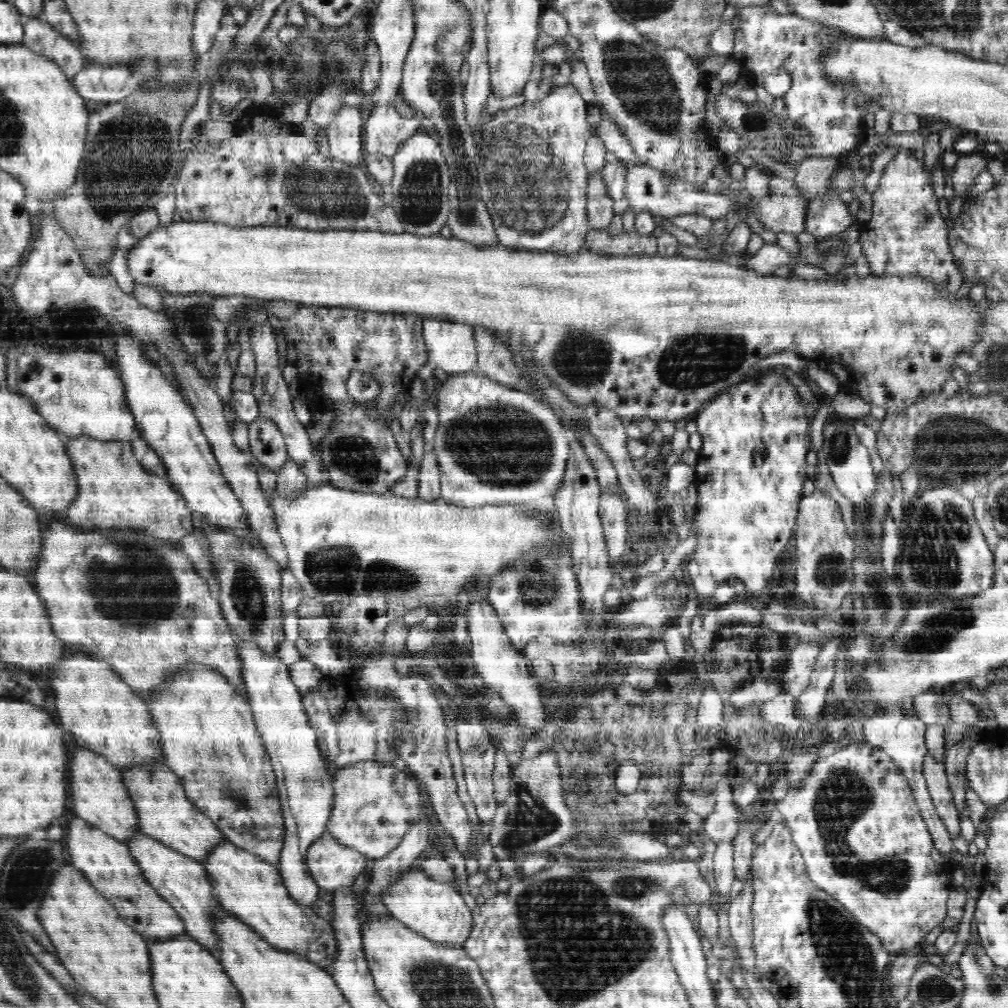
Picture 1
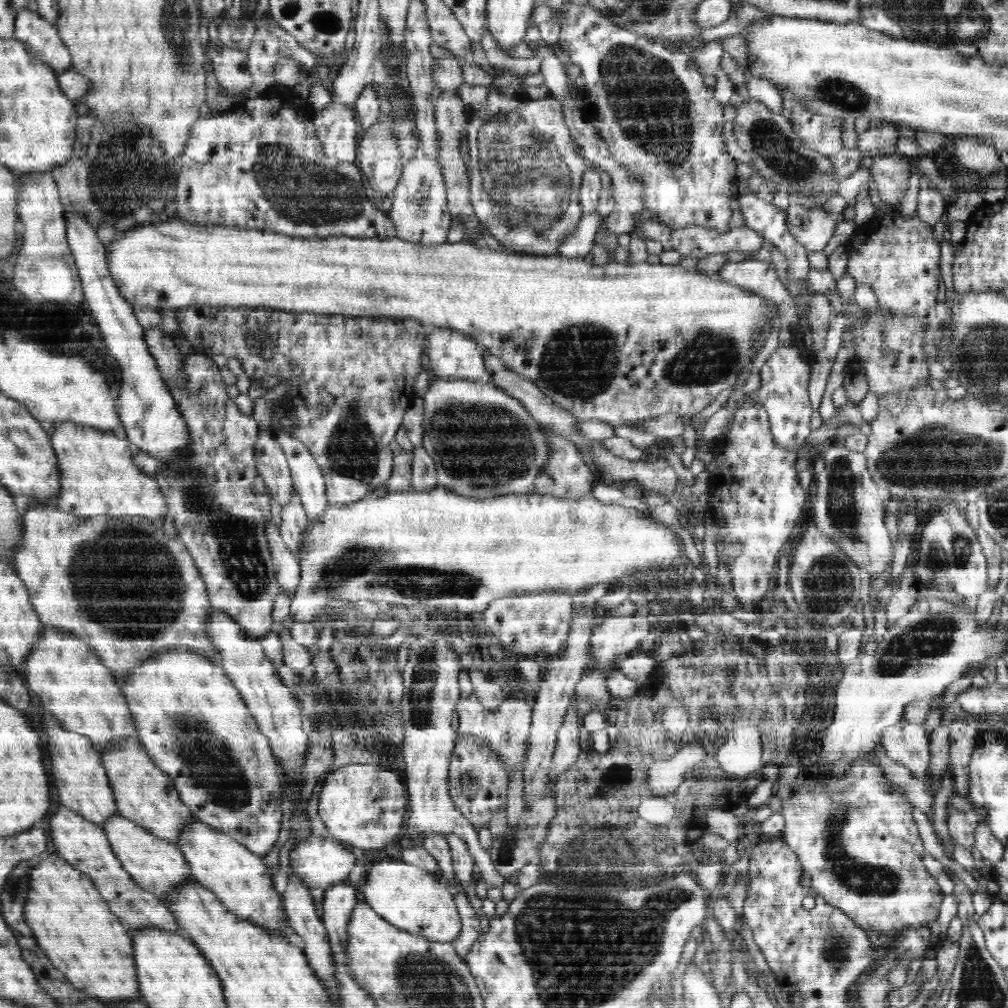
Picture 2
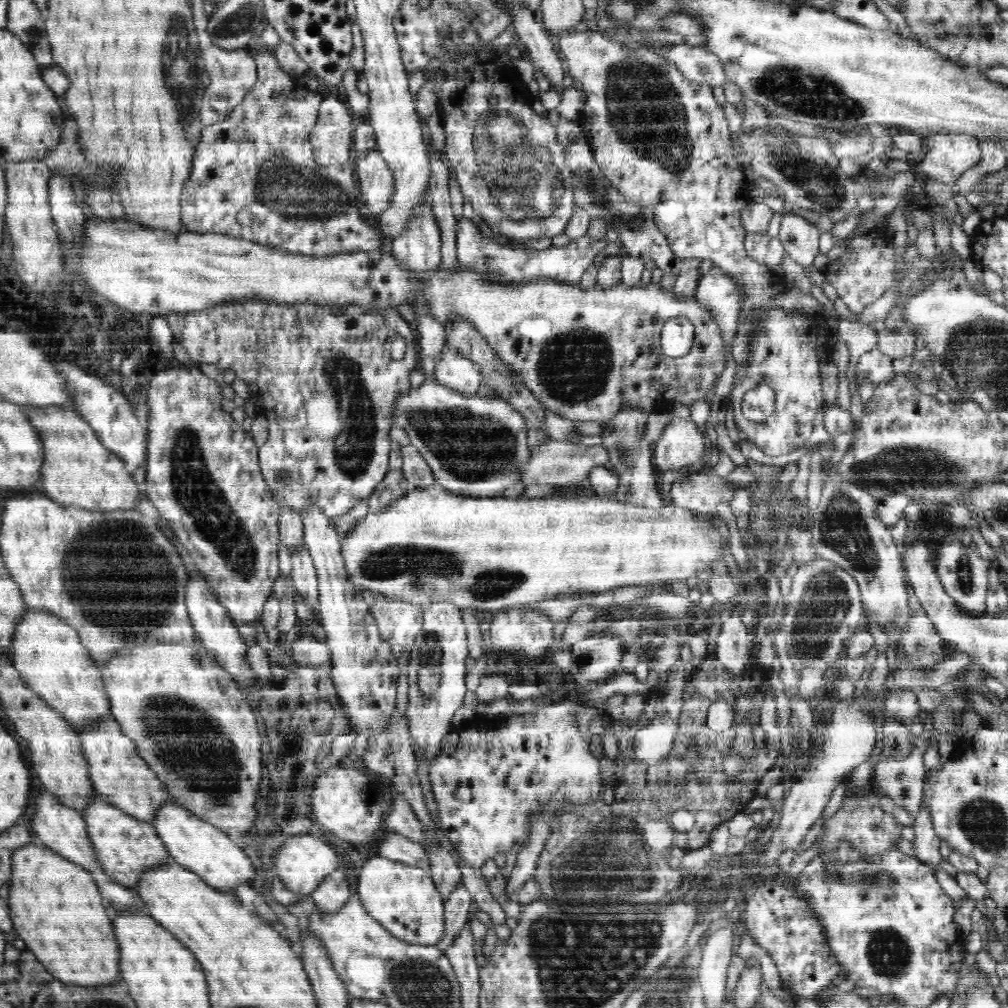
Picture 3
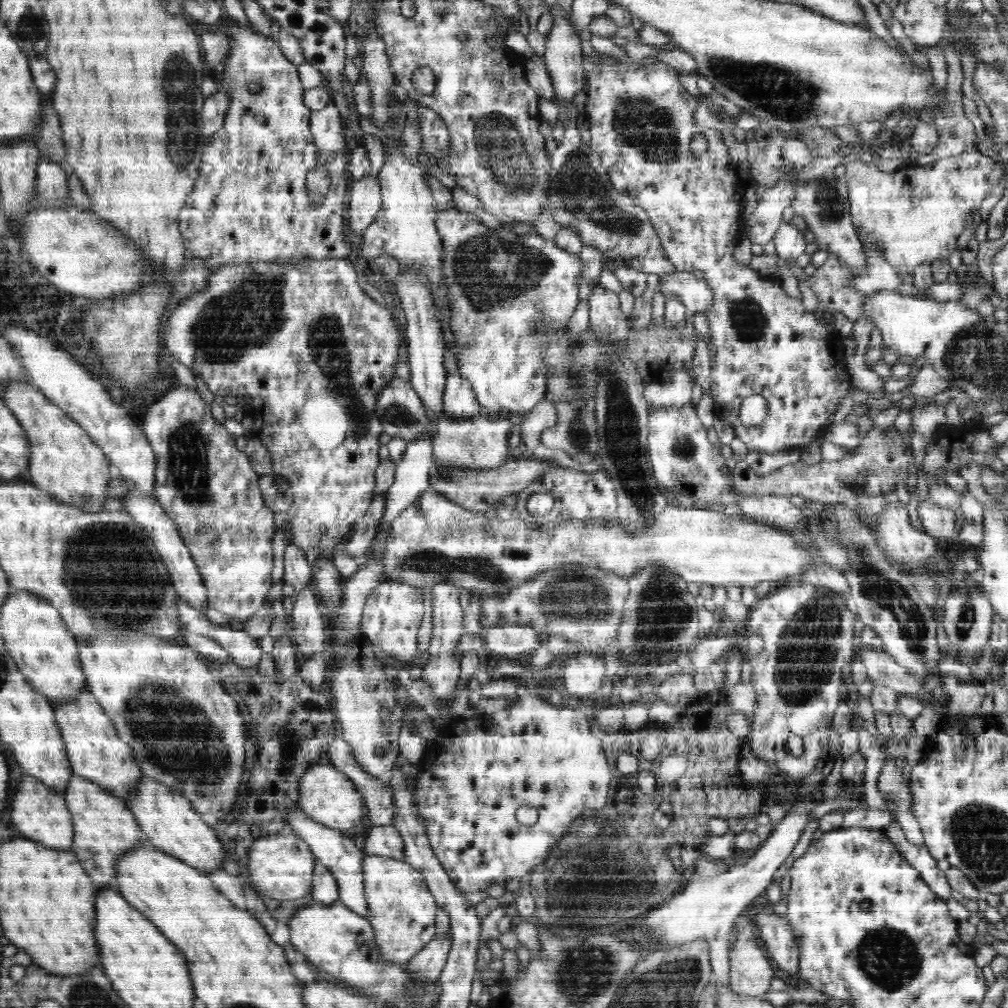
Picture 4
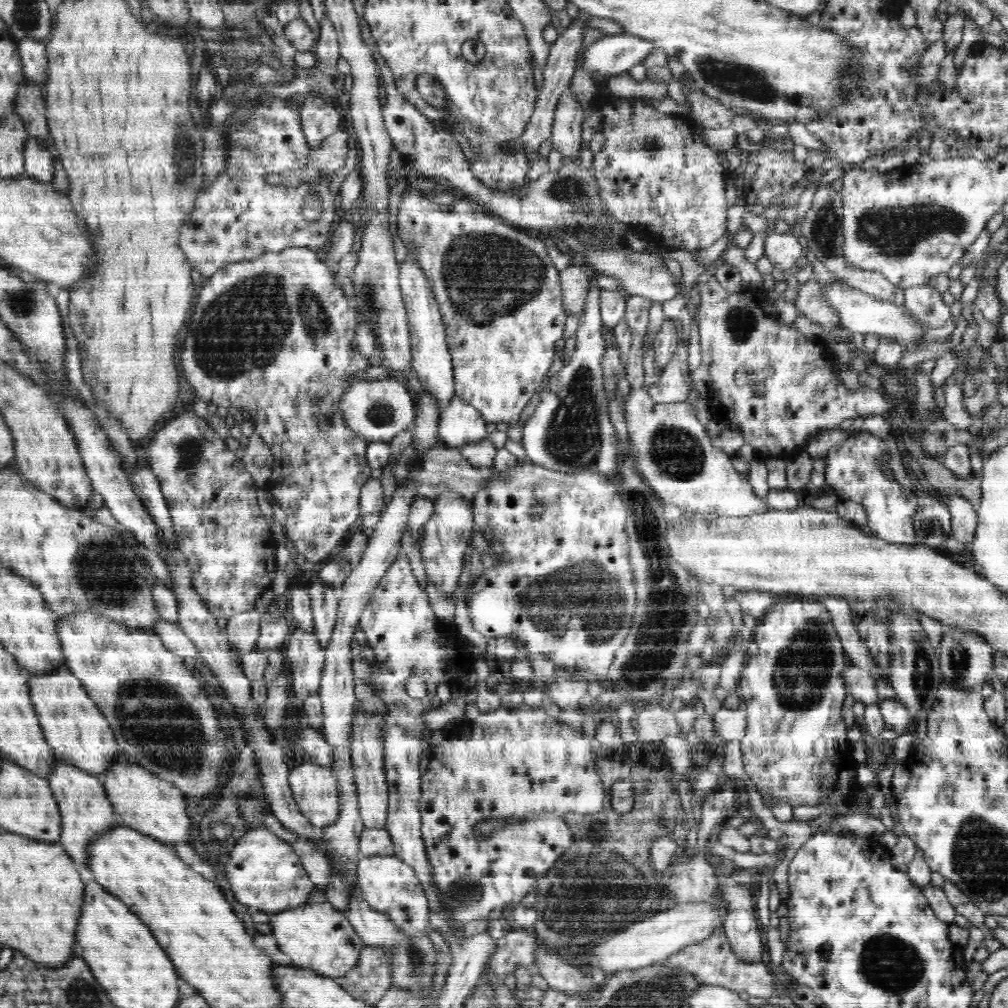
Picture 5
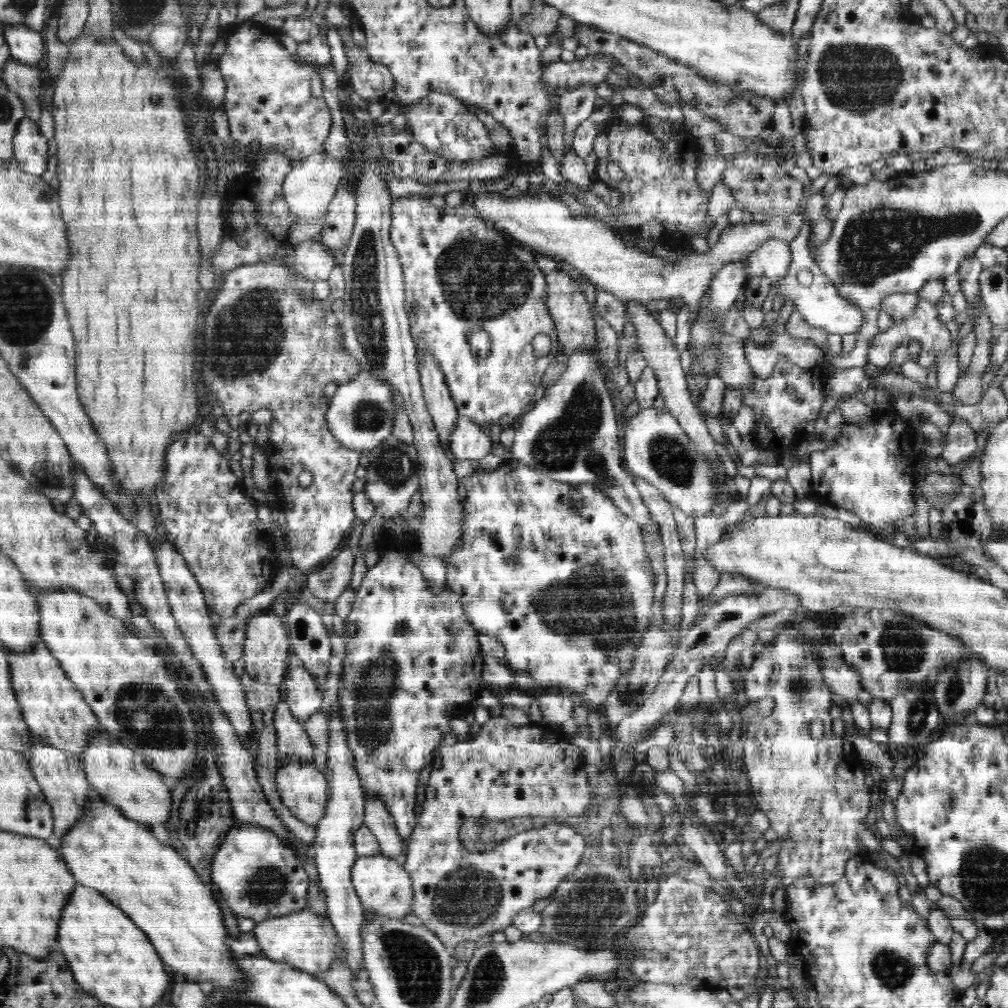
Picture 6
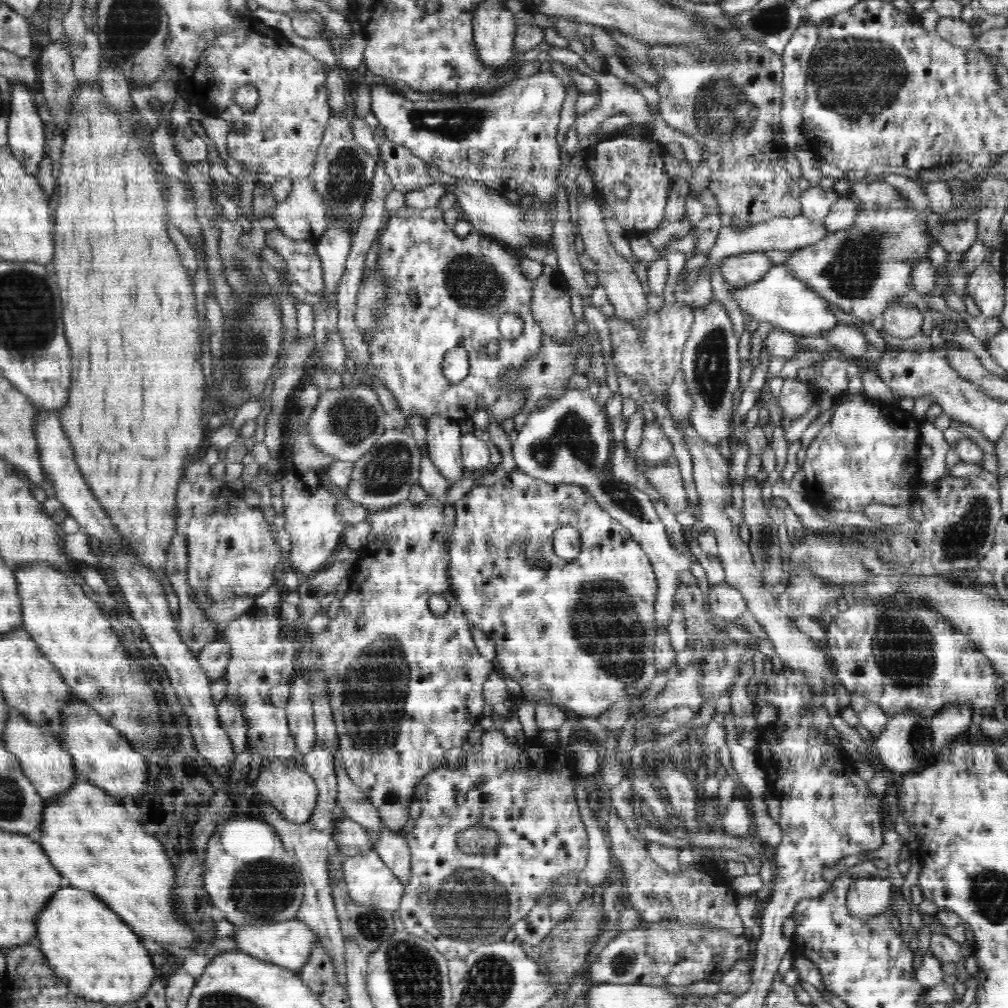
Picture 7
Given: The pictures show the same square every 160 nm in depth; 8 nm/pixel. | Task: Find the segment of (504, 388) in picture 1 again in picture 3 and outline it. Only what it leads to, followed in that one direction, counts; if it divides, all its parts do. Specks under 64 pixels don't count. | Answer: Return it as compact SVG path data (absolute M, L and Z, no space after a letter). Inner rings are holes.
M426 378L421 386L407 395L400 395L395 402L394 427L406 432L409 444L417 448L426 459L433 475L446 490L464 496L496 496L505 488L522 480L523 468L531 458L526 422L523 414L512 408L498 394L484 398L464 396L453 388L442 386L434 378Z

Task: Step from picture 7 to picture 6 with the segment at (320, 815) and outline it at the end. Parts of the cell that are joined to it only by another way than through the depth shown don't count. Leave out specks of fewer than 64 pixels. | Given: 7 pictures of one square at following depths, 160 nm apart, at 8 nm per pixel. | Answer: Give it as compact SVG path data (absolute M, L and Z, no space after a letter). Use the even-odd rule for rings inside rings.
M322 711L314 712L305 722L305 729L311 744L314 745L315 756L311 763L324 775L328 765L328 719Z

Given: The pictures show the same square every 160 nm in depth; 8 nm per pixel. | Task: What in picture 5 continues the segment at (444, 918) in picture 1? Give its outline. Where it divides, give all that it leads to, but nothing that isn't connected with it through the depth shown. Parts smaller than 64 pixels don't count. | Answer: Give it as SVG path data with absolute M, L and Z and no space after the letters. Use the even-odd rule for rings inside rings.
M394 854L360 857L356 865L357 887L370 908L388 916L408 938L428 934L428 914L431 909L424 887L411 866ZM364 947L358 964L338 978L339 985L364 1004L374 1006L391 984L391 952L387 948Z

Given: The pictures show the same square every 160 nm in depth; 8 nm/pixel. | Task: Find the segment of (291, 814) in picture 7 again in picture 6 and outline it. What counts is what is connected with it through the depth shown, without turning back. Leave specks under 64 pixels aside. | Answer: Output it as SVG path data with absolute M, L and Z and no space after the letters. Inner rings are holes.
M290 762L275 776L276 790L290 814L309 825L324 816L329 788L327 777L314 764Z

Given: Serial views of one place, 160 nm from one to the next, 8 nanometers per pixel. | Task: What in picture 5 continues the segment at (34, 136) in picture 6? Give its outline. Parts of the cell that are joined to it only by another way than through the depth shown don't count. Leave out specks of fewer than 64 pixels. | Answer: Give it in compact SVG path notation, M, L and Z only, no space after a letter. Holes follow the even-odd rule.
M29 137L24 153L24 176L41 183L50 183L55 170L55 157L45 149L43 141Z

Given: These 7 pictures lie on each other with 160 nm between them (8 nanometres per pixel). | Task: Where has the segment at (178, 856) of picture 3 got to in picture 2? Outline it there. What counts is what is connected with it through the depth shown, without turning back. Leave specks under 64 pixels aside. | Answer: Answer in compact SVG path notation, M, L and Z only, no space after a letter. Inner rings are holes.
M198 820L179 836L179 843L176 845L187 860L192 880L218 897L230 912L240 918L250 918L250 921L264 930L282 930L276 920L276 914L280 912L281 894L272 886L272 876L262 862L263 857L256 856L230 835Z

